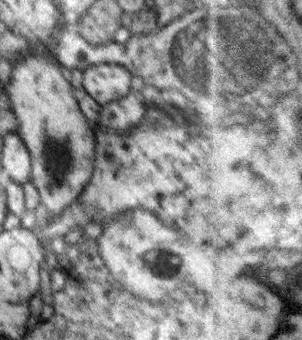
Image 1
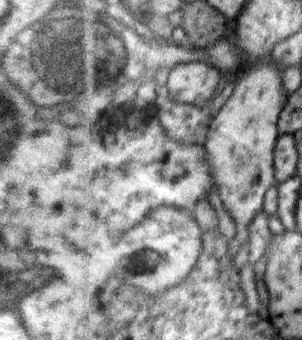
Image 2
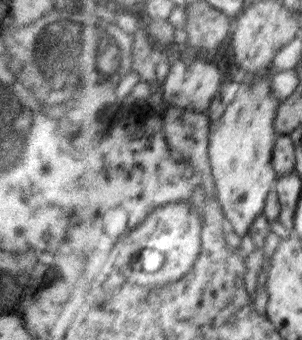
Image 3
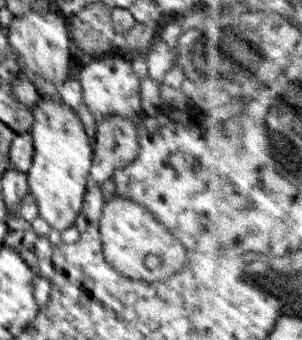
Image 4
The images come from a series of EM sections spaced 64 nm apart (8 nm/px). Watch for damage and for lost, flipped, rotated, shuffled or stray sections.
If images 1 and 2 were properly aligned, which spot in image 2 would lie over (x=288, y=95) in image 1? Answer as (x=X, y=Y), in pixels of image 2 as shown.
(x=13, y=95)

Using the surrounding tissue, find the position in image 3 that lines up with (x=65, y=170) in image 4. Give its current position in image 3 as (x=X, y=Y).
(x=236, y=170)

